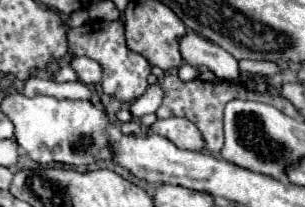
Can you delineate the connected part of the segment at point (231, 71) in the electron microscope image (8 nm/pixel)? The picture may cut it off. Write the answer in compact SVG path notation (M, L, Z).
M193 30L181 38L181 56L193 66L211 70L219 80L237 80L241 74L237 60L229 52L195 34Z

